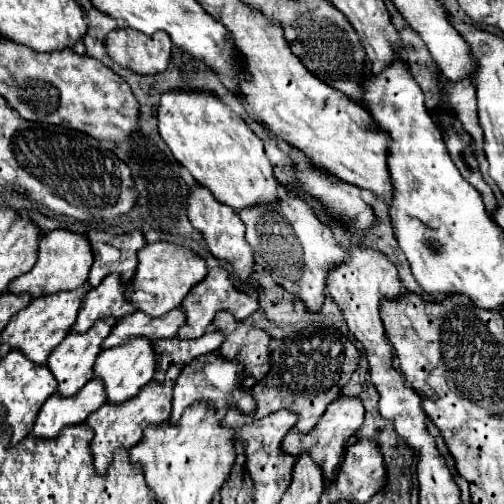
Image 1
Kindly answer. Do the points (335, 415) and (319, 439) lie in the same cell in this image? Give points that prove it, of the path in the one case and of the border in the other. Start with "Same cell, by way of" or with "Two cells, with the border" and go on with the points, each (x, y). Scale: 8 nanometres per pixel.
Same cell, by way of (330, 429)

